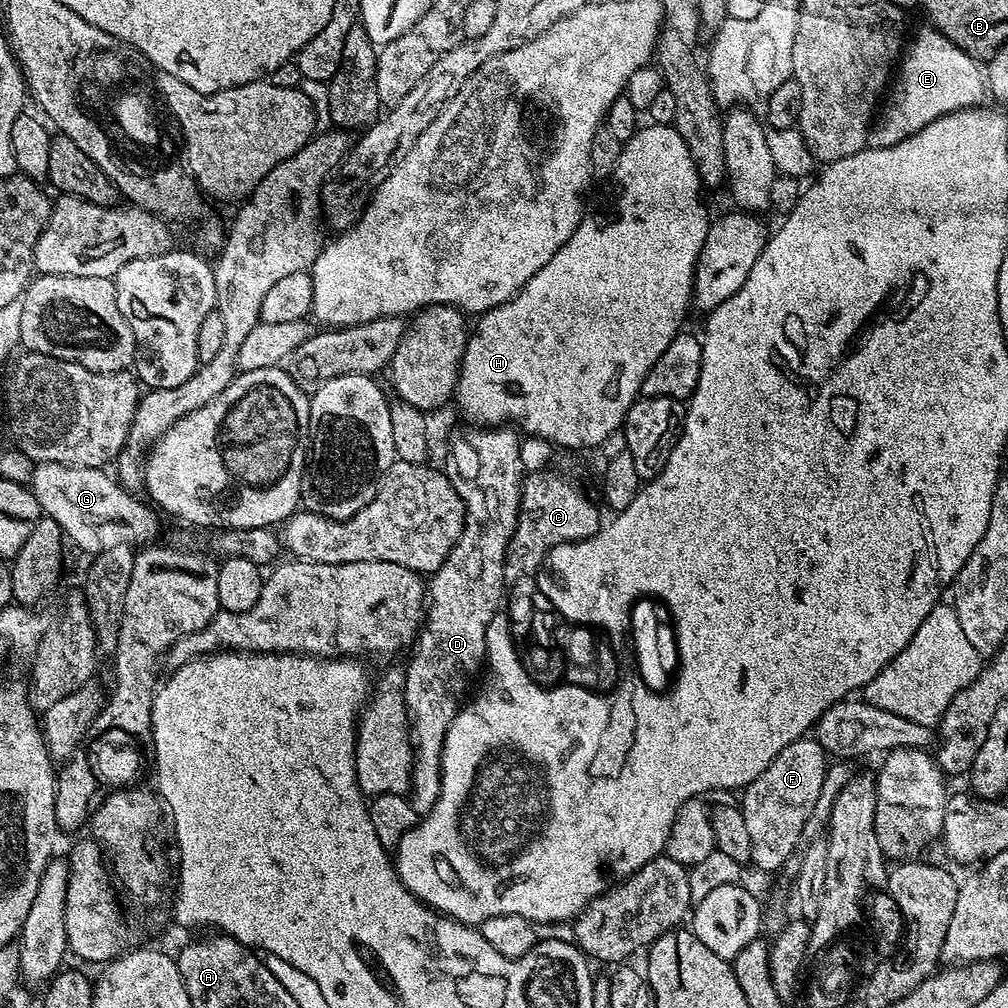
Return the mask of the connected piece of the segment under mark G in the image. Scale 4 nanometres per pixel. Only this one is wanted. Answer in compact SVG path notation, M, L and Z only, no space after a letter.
M46 462L33 467L30 487L34 498L38 498L41 513L54 518L65 537L84 552L99 554L118 541L138 544L136 546L151 545L160 532L161 517L157 509L143 499L140 501L141 497L129 492L115 475L106 473L104 468Z

